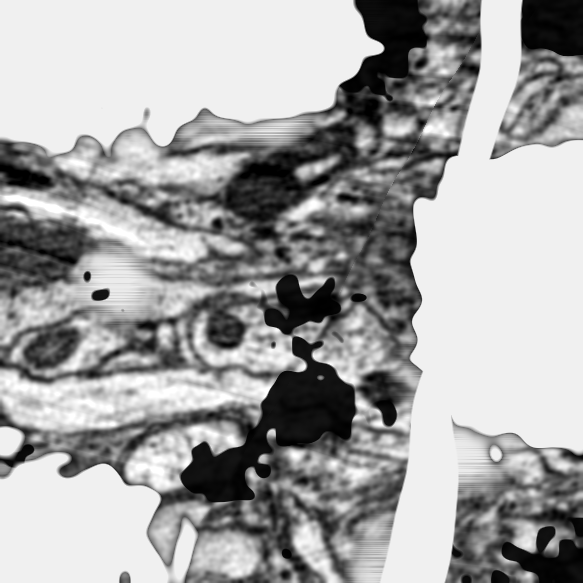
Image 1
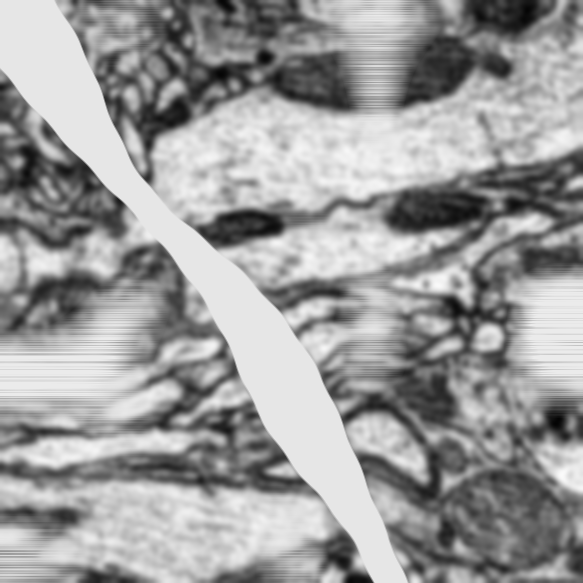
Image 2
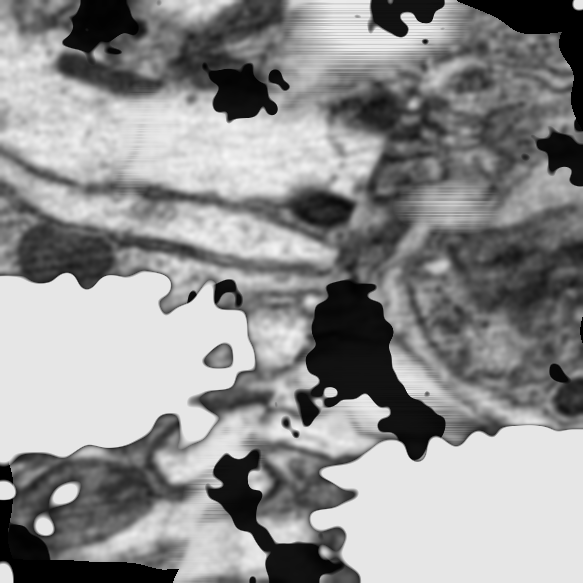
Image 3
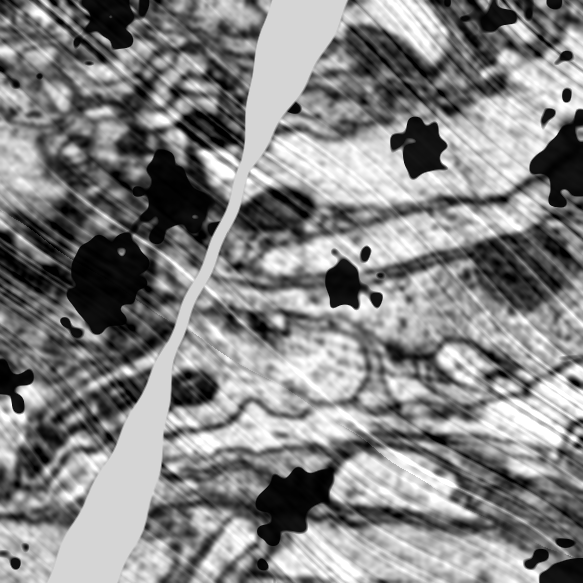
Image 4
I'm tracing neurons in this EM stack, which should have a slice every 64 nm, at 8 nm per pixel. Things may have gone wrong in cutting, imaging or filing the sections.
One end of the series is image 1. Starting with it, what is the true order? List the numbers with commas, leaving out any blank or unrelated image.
1, 4, 3, 2

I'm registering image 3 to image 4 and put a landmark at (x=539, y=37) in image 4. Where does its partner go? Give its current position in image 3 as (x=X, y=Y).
(x=21, y=18)

